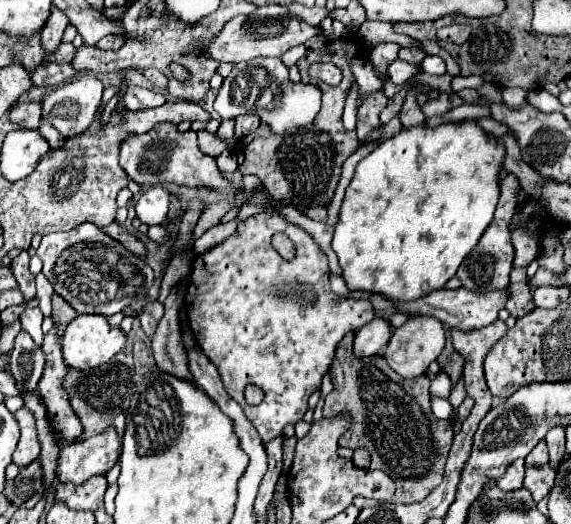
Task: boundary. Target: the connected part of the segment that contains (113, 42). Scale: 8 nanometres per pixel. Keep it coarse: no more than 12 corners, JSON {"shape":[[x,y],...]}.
{"shape":[[117,35],[103,37],[97,47],[115,51],[123,45],[123,37]]}

